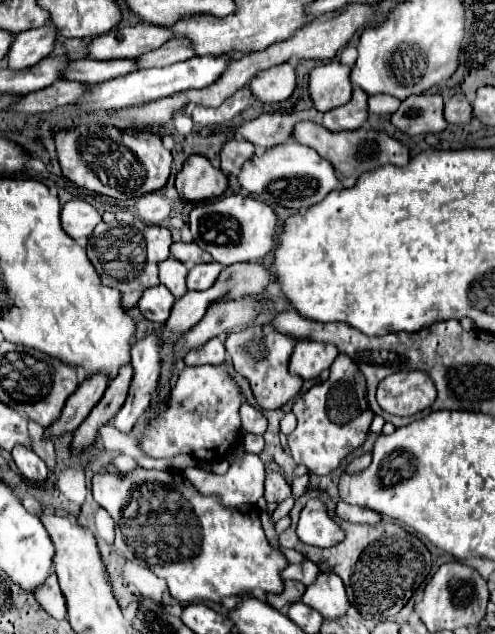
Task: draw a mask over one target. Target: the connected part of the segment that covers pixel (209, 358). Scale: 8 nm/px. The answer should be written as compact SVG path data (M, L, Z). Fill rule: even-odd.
M210 339L206 345L190 351L184 357L184 363L190 367L198 367L198 365L220 365L226 359L226 349L222 345L220 339Z

